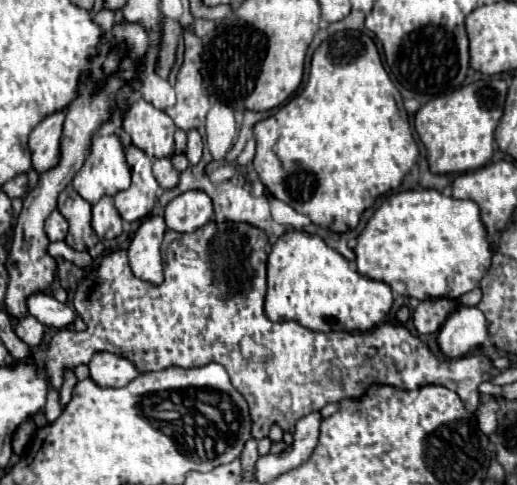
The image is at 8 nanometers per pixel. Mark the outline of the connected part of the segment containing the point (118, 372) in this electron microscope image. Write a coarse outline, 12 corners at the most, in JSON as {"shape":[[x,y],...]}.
{"shape":[[96,354],[88,368],[100,388],[122,388],[138,376],[130,360]]}

